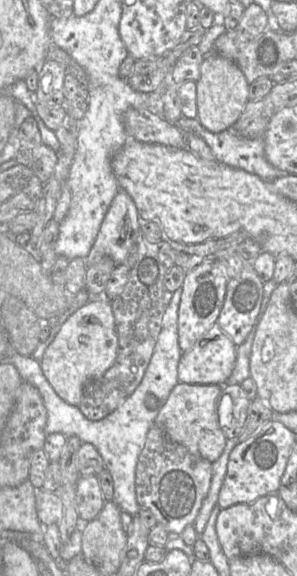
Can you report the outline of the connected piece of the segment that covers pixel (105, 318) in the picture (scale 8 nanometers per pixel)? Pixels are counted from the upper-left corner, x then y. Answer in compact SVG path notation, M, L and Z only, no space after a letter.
M104 297L90 299L76 310L46 348L40 367L44 376L53 387L57 395L70 405L79 406L84 386L90 381L101 377L114 363L118 351L118 336L111 303Z

